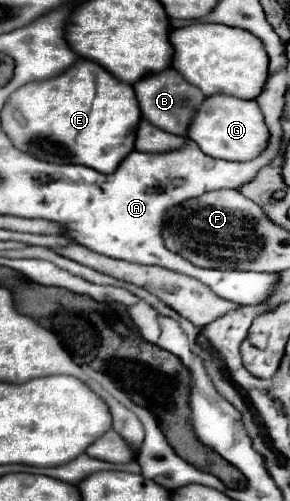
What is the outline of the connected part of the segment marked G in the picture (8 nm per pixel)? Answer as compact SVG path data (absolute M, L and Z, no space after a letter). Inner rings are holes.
M209 96L199 112L193 116L189 138L195 140L195 144L213 158L223 156L239 156L239 158L223 158L223 160L235 160L235 162L247 162L259 156L263 148L267 148L269 140L269 128L263 120L263 112L259 110L255 100L241 100L235 96Z

